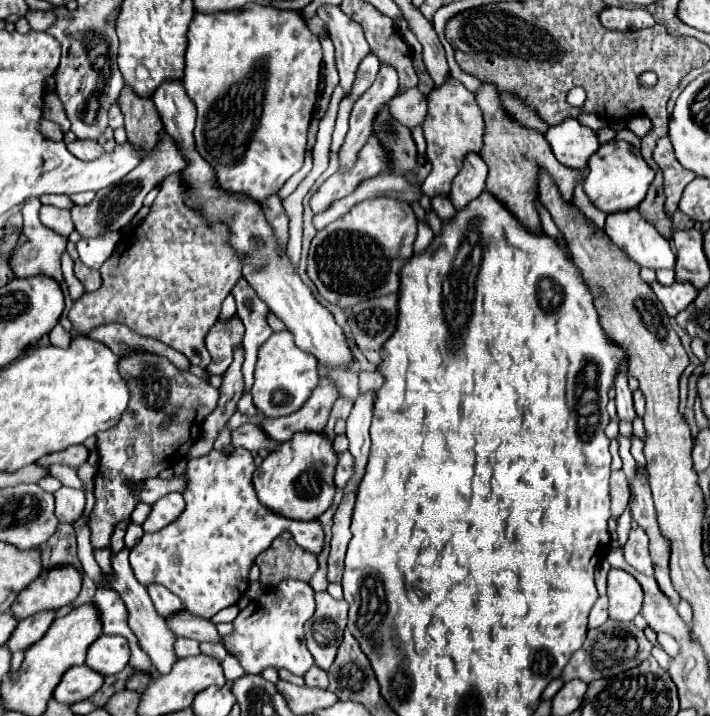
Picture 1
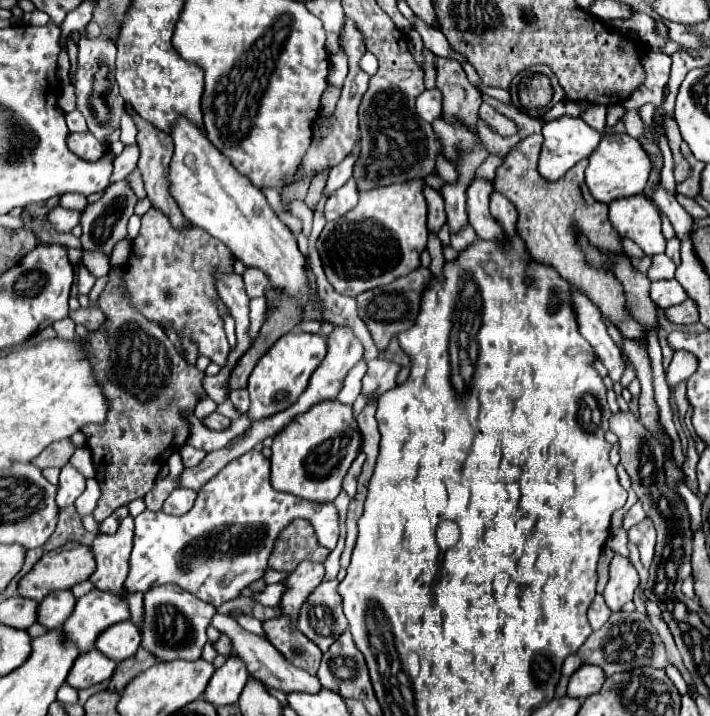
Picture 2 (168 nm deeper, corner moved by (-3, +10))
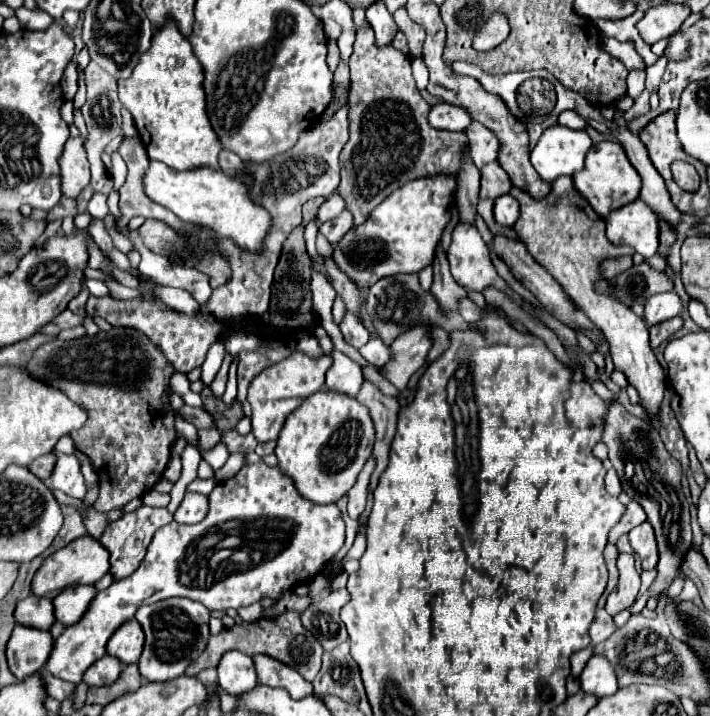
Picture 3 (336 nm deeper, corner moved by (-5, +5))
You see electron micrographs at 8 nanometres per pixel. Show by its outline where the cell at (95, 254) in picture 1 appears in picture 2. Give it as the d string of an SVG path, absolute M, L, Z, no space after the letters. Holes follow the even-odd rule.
M83 250L83 264L97 278L105 276L109 272L109 256L105 252L99 252L99 250Z

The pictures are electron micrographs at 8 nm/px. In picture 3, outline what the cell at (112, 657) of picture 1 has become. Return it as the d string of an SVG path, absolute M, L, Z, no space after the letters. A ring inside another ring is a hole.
M137 619L125 621L117 629L117 633L113 633L113 637L109 639L107 653L115 655L125 665L129 665L129 663L135 663L141 657L143 641L145 641L145 635L143 635L143 629L141 629L139 621Z

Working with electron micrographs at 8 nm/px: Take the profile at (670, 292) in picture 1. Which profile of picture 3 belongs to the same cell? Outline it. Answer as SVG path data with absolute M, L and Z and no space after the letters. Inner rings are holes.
M675 291L657 293L649 297L649 301L645 303L643 319L647 325L657 325L671 317L677 317L679 311L681 311L681 299L675 295Z

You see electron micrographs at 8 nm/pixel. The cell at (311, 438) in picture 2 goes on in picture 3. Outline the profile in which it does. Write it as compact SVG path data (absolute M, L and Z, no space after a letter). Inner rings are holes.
M321 389L305 397L301 407L287 417L277 439L275 455L279 459L279 469L285 475L293 477L297 491L301 491L301 495L307 497L309 501L323 505L323 503L335 503L343 495L347 495L347 491L355 485L357 475L363 469L365 461L371 457L373 443L375 443L375 427L369 409L359 401L355 401L355 397L349 397L333 389Z

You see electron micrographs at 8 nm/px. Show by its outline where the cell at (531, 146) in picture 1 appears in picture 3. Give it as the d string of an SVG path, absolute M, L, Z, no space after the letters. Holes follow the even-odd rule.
M571 177L557 179L551 193L541 201L535 201L525 191L515 187L509 193L521 203L521 215L513 225L515 233L521 237L535 261L561 285L569 301L603 333L609 343L615 369L625 373L629 385L633 385L639 393L639 405L643 407L647 421L657 419L659 405L665 395L665 373L649 347L649 327L645 321L641 321L641 317L631 313L631 309L625 309L625 305L617 305L617 301L609 301L609 297L597 297L597 293L593 293L593 281L601 277L599 263L607 257L633 255L633 249L613 245L605 237L605 221L597 217L597 213L589 209L587 201L573 189Z

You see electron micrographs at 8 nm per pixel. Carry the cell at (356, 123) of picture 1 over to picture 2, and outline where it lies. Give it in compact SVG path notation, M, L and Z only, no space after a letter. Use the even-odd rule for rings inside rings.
M357 152L349 154L341 164L337 164L337 166L331 168L331 172L329 172L329 180L327 180L327 186L325 186L325 192L327 192L327 194L335 192L345 180L351 178L351 174L353 174L353 166L355 166L355 160L357 160Z

